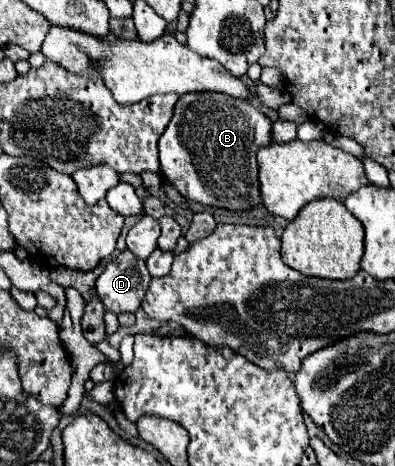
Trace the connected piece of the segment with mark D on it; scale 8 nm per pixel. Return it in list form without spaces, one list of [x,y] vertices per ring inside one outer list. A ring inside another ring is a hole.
[[[122,250],[116,260],[108,262],[96,278],[96,294],[104,308],[114,314],[136,312],[148,290],[150,274],[144,260],[134,258],[130,250]]]

